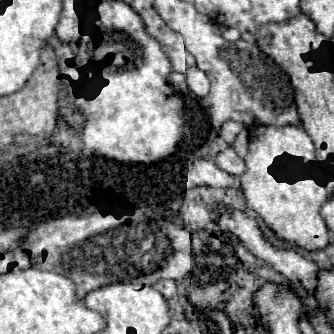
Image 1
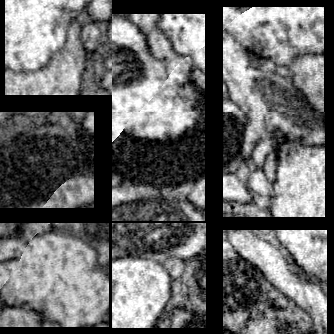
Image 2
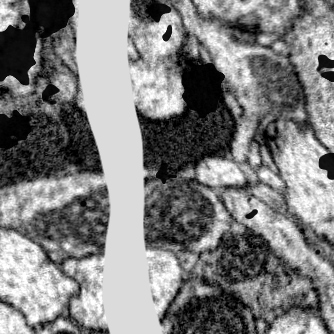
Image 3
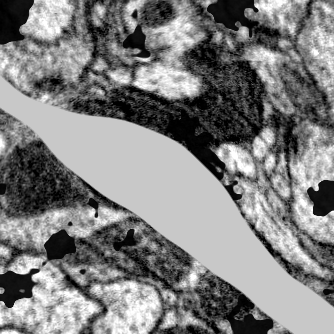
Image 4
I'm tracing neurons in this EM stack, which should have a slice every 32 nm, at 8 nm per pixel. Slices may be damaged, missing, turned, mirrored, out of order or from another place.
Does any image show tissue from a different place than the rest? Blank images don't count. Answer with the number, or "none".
none

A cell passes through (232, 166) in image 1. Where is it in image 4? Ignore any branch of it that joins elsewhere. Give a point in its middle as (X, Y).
(282, 189)

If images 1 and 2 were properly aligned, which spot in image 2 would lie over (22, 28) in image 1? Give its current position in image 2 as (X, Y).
(53, 7)

